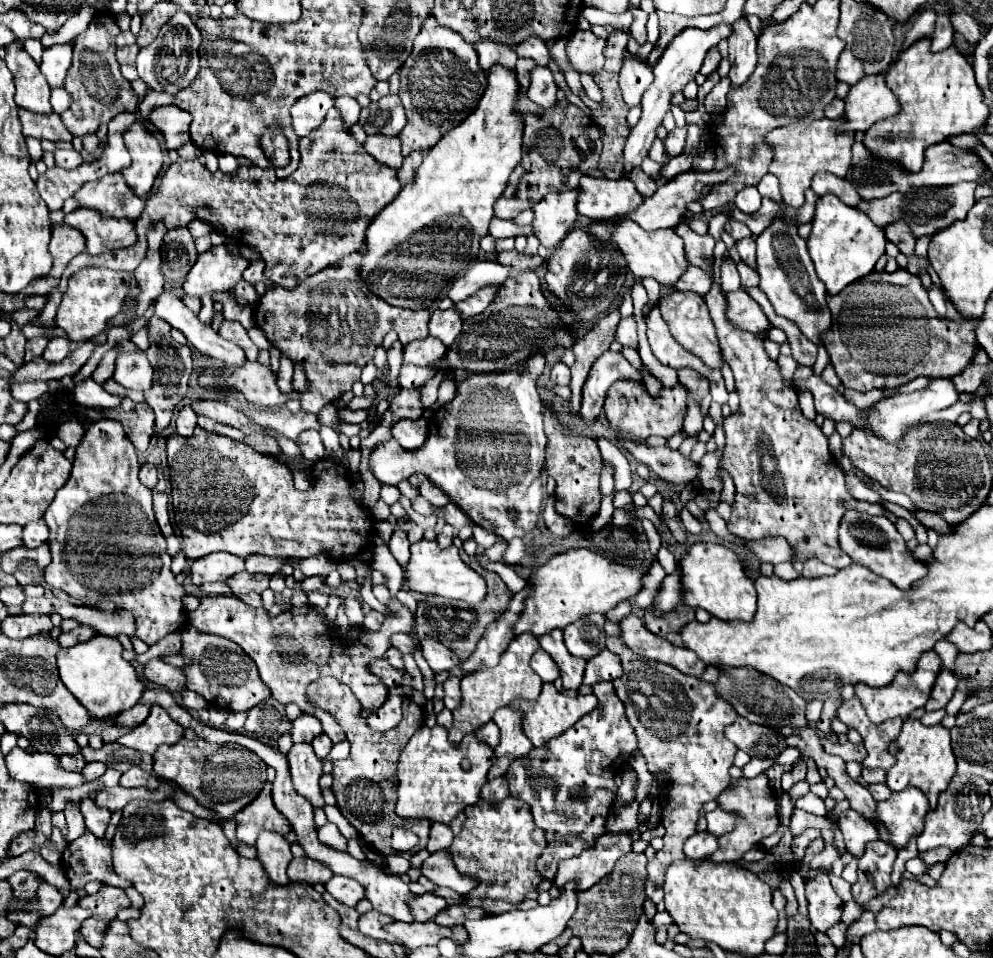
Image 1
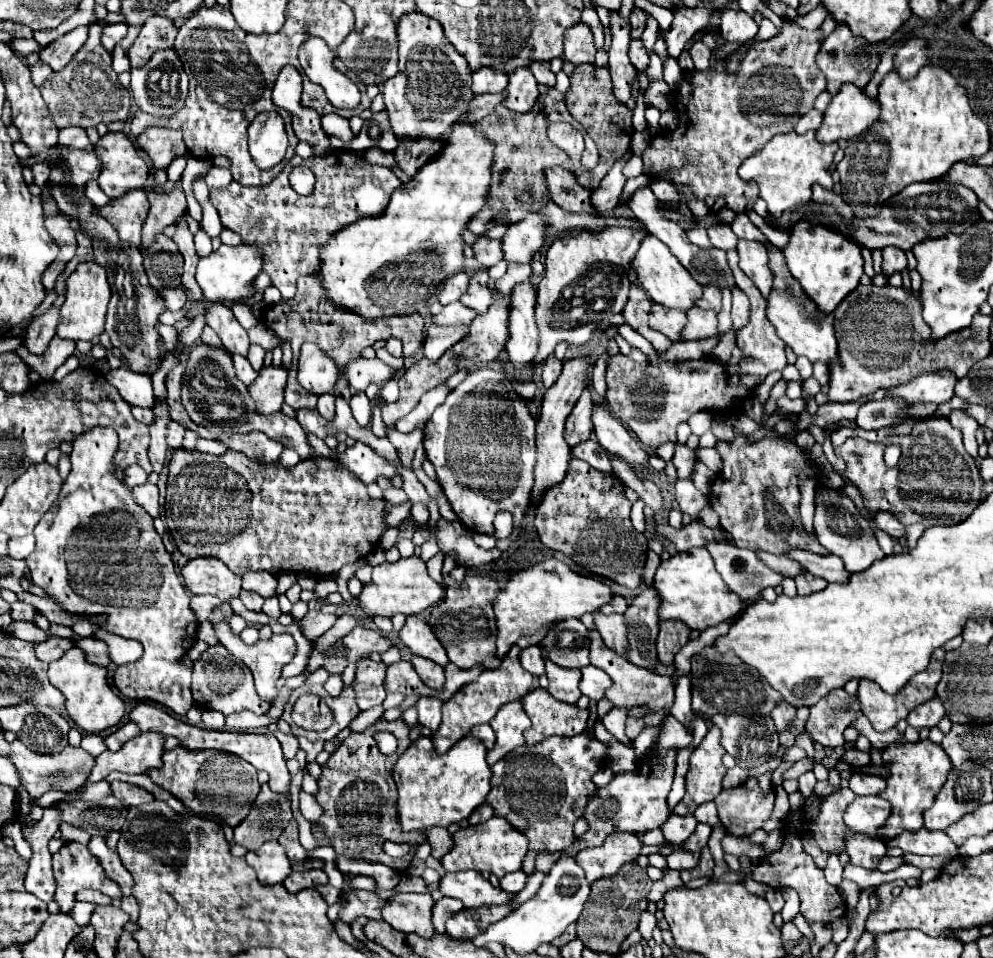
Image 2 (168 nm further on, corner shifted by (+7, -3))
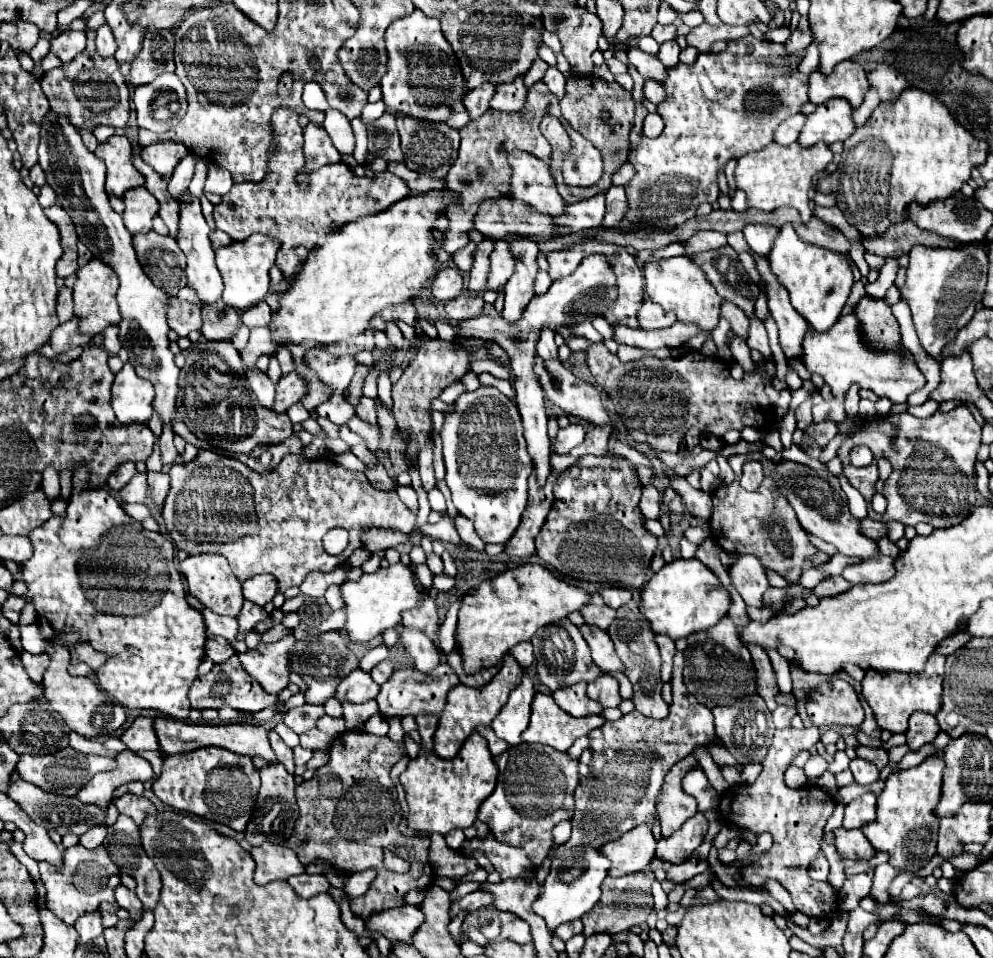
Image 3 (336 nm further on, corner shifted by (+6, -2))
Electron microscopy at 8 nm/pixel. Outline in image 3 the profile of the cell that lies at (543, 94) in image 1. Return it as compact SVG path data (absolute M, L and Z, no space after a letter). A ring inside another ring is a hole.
M519 76L515 78L515 82L495 88L495 98L491 98L491 108L501 112L517 112L523 108L525 98L527 98L527 90L523 84L523 76Z

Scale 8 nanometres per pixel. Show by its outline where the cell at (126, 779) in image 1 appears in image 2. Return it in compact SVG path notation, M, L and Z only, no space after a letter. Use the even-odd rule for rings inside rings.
M112 781L110 783L110 789L128 807L142 805L142 803L152 803L154 801L154 797L146 789L142 789L138 785L130 785L130 783L122 783L122 781Z

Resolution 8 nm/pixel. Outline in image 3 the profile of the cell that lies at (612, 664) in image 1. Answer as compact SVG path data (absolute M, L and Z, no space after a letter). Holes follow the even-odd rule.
M603 676L597 678L595 682L591 682L587 686L587 696L593 698L595 702L599 702L605 708L613 708L619 706L621 696L619 696L619 682L611 676Z

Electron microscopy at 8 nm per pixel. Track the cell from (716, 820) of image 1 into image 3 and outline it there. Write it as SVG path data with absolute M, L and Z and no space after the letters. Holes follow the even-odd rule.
M699 812L691 820L687 820L675 834L669 838L661 838L657 842L657 858L671 862L671 864L681 864L689 858L689 854L703 842L703 836L707 834L707 818Z

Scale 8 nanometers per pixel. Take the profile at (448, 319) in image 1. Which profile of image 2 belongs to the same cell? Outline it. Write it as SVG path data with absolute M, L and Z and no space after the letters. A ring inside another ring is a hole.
M450 303L446 307L442 307L442 311L438 315L432 317L434 325L470 325L470 321L476 317L474 311L470 311L468 307L464 307L462 303Z

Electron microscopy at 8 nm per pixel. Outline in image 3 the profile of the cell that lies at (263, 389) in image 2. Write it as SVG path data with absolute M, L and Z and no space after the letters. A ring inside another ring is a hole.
M297 372L281 376L281 380L277 384L277 396L275 396L273 410L277 414L287 412L293 404L297 404L303 398L303 394L307 394L307 380L305 378L301 378Z

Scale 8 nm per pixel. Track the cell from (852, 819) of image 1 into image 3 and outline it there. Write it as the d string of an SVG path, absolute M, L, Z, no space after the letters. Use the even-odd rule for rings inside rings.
M785 728L775 730L773 744L763 758L763 772L751 786L733 786L721 796L721 816L727 816L729 824L738 829L746 829L760 835L769 832L773 838L773 846L763 854L763 858L755 860L753 864L743 868L743 880L751 886L761 886L767 878L775 878L781 886L791 894L793 904L799 912L807 916L819 914L833 914L837 910L837 896L830 884L813 880L808 869L811 860L819 854L819 840L827 818L835 810L835 802L829 798L827 792L821 792L817 786L805 786L793 790L785 784L785 770L791 766L793 758L807 748L813 748L819 740L819 728ZM791 858L791 860L789 860Z

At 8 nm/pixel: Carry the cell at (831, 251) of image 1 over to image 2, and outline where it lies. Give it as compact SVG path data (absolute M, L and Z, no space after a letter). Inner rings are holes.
M806 219L794 223L784 255L790 273L800 281L806 295L826 313L832 313L838 307L838 303L860 283L864 273L862 247L854 239L824 225L810 225Z

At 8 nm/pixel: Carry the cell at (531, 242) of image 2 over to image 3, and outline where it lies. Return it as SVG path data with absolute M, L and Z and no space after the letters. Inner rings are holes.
M497 240L495 242L495 250L491 254L491 268L489 268L489 276L487 276L487 290L499 292L501 286L507 284L507 280L513 274L515 268L515 258L511 256L511 248L505 240Z

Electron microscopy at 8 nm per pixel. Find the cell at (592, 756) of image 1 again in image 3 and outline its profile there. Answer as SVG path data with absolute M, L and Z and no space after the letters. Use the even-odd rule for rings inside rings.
M521 742L495 756L495 764L499 768L497 788L481 804L477 818L489 826L495 840L523 848L537 866L537 862L547 858L547 850L553 844L553 826L573 816L573 790L579 784L579 762L571 760L567 752Z

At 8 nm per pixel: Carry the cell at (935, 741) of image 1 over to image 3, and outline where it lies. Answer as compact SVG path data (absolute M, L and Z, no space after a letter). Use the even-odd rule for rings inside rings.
M929 756L915 768L891 774L877 798L875 822L861 828L873 850L887 852L889 864L899 868L899 872L917 872L937 852L935 838L939 832L939 818L935 818L935 806L941 794L943 768L943 758Z

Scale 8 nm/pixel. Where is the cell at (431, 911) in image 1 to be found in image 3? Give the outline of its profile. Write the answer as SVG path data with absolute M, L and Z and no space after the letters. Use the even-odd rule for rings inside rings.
M483 890L471 892L451 906L451 918L455 918L459 912L475 912L475 910L479 910L483 906L489 906L489 904L491 904L491 894L487 894Z

